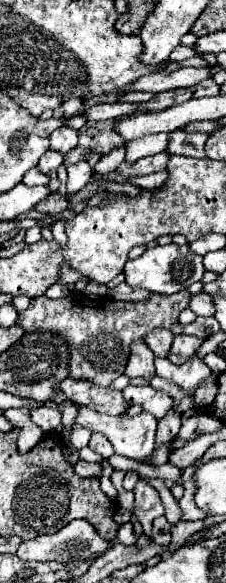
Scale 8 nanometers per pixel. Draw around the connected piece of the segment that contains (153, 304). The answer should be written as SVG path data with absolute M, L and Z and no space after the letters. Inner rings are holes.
M177 292L173 296L161 296L161 294L151 294L143 302L119 302L111 298L103 298L99 302L77 302L73 304L73 294L67 298L51 299L45 295L33 298L29 308L19 312L16 324L23 326L25 330L53 330L61 334L73 348L71 348L71 378L85 378L95 382L97 386L111 386L115 378L119 378L125 370L127 358L129 358L129 346L137 338L145 338L147 332L155 328L173 328L173 324L179 318L179 312L189 306L191 294L187 292Z

